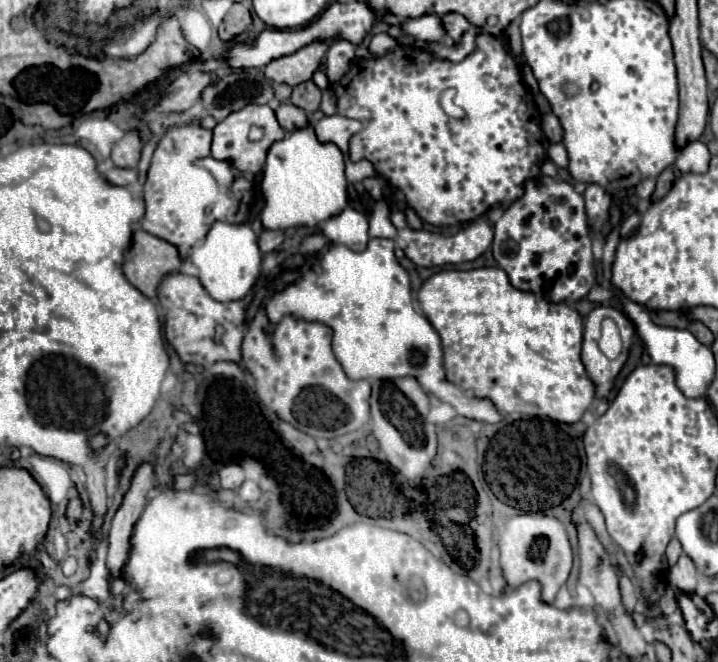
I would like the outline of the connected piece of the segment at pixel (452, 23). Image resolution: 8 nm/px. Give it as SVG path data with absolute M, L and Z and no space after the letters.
M453 12L443 16L443 26L445 26L445 32L451 40L459 40L461 34L471 28L471 24L461 14L453 14Z

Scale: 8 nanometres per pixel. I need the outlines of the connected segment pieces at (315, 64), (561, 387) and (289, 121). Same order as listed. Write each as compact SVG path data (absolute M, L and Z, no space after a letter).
M315 40L289 56L271 60L265 66L265 76L275 82L285 82L289 86L307 82L307 80L311 80L315 70L321 66L321 60L323 60L327 48L329 48L329 44L325 40Z
M495 266L495 268L475 268L475 270L467 270L467 272L459 272L459 270L443 270L443 272L437 272L433 274L419 290L419 302L421 302L421 308L427 316L427 320L431 322L431 326L437 330L439 338L441 338L441 344L443 344L443 360L445 360L445 372L447 372L447 380L461 384L463 390L473 390L473 394L477 398L489 398L495 408L503 414L509 414L509 412L521 412L521 414L529 414L529 416L541 416L541 418L549 418L549 420L555 420L555 422L563 422L563 424L575 424L583 418L585 410L589 410L595 402L595 382L589 378L583 362L581 362L581 344L583 344L583 318L577 310L569 308L565 302L549 302L545 298L539 298L533 294L533 292L525 292L525 290L519 290L515 288L505 270Z
M279 104L279 106L275 108L275 116L277 116L277 122L279 122L287 132L299 130L299 128L303 128L303 126L309 124L307 114L305 114L301 108L293 106L293 104Z

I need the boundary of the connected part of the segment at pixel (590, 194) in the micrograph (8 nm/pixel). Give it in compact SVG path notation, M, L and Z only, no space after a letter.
M587 184L583 198L585 198L585 208L587 208L587 216L593 232L603 232L605 222L609 218L611 196L599 184Z

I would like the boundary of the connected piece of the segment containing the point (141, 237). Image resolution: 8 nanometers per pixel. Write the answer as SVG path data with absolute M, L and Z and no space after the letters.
M135 230L133 248L125 256L123 272L139 292L155 300L157 284L163 280L163 276L179 272L181 266L183 258L177 246L169 244L167 240L155 238L145 230Z

